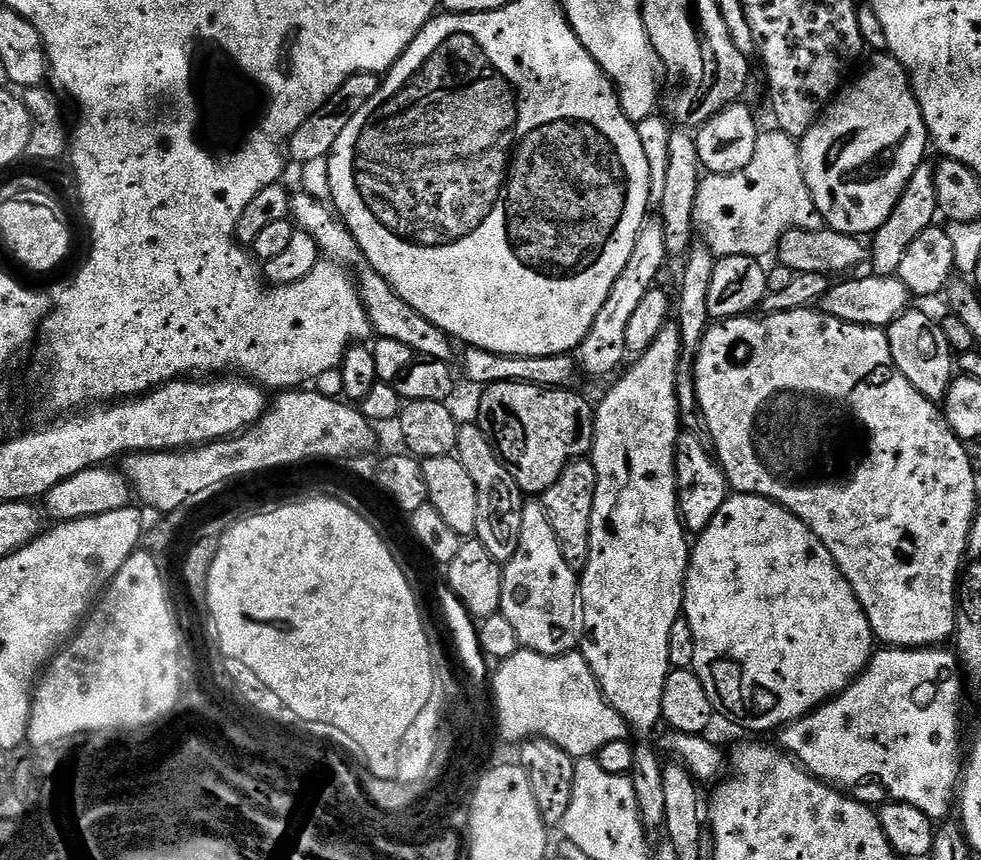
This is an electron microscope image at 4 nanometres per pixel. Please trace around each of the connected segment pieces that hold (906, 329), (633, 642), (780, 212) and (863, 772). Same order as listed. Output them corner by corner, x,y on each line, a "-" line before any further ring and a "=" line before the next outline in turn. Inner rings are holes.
915,310
904,312
894,323
888,325
886,335
892,355
892,365
904,375
906,382
910,382
910,386
914,386
914,390
918,390
918,394
922,394
927,400
943,401
954,379
952,356
944,349
943,342
936,337
927,314
=
676,322
662,326
658,338
645,352
639,353
636,365
605,394
594,408
592,422
592,451
590,459
596,471
596,489
594,506
590,518
590,558
578,580
578,651
586,658
594,678
598,682
601,694
608,700
608,705
628,724
633,733
648,736
662,724
662,690
670,671
670,629
674,622
681,619
684,610
684,579
688,577
688,557
690,540
686,535
684,521
680,518
680,507
676,501
676,440
682,431
679,402
676,397
676,371
680,360
680,332
=
776,128
761,131
754,155
743,170
734,174
708,174
698,186
698,196
694,202
692,222
694,232
702,244
716,258
722,256
755,256
765,258
777,251
780,239
790,230
819,232
825,227
822,214
815,205
802,174
802,162
799,160
799,145
784,132
=
881,647
873,651
872,659
868,661
867,668
853,680
845,692
824,701
819,708
806,713
802,718
792,721
779,729
778,744
787,752
801,768
806,769
811,776
817,776
826,784
847,792
855,800
860,800
869,806
879,806
889,802
893,804
909,804
920,813
927,816
933,822
940,822
952,808
952,795
956,792
956,783
960,780
960,684
962,685
962,673
959,663
951,651
943,652
943,647
935,648
889,648

